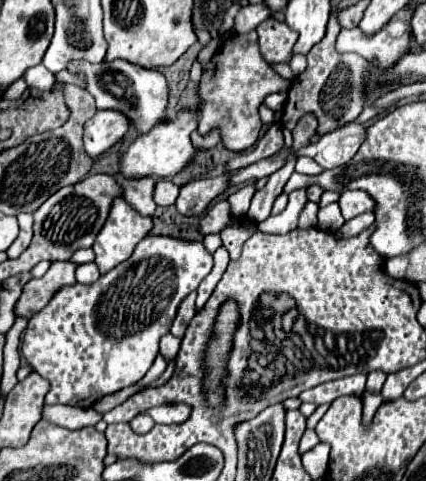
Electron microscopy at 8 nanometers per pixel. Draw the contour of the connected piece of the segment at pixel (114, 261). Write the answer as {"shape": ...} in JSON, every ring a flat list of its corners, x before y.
{"shape":[[122,195,114,197,108,219,92,245,100,273,106,273,128,259,136,243,142,235,148,235,150,229,152,217,140,215]]}

